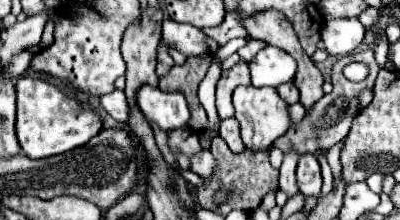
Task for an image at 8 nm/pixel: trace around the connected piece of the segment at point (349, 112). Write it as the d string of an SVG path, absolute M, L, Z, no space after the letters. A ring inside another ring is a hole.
M365 49L365 51L359 51L355 55L347 55L343 59L339 59L333 67L333 75L331 75L331 81L333 81L333 91L329 95L323 95L319 103L315 103L311 107L311 111L307 111L307 115L303 117L301 123L297 125L291 125L291 129L279 137L273 147L279 147L283 153L287 151L297 151L299 155L303 153L317 153L317 151L327 151L331 149L335 143L339 143L343 137L347 137L349 129L351 129L351 121L355 119L357 115L357 93L367 89L367 87L373 87L375 83L375 77L379 73L379 65L375 63L375 57L373 57L373 51L371 49ZM353 61L361 61L365 65L369 65L369 75L365 81L359 81L359 83L353 83L349 79L345 79L343 75L343 67L347 63L353 63Z

